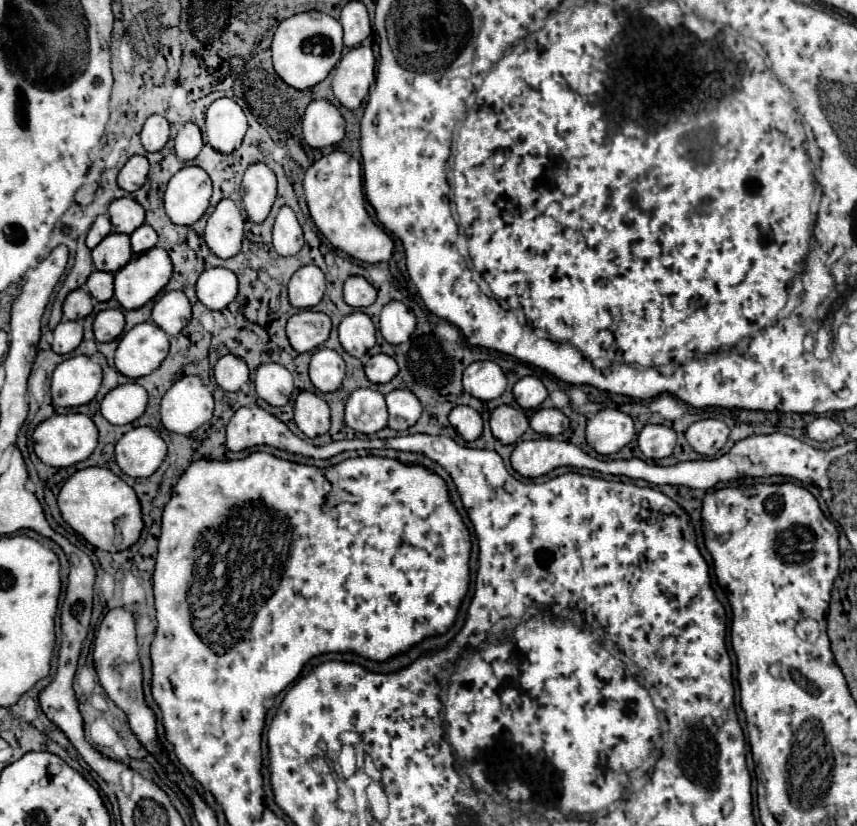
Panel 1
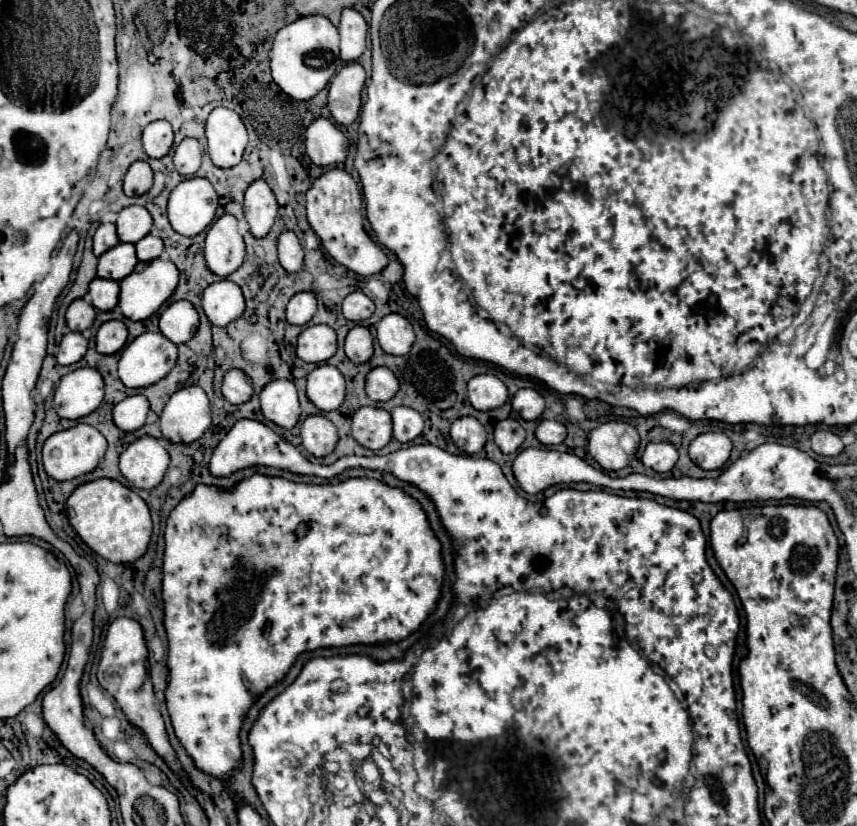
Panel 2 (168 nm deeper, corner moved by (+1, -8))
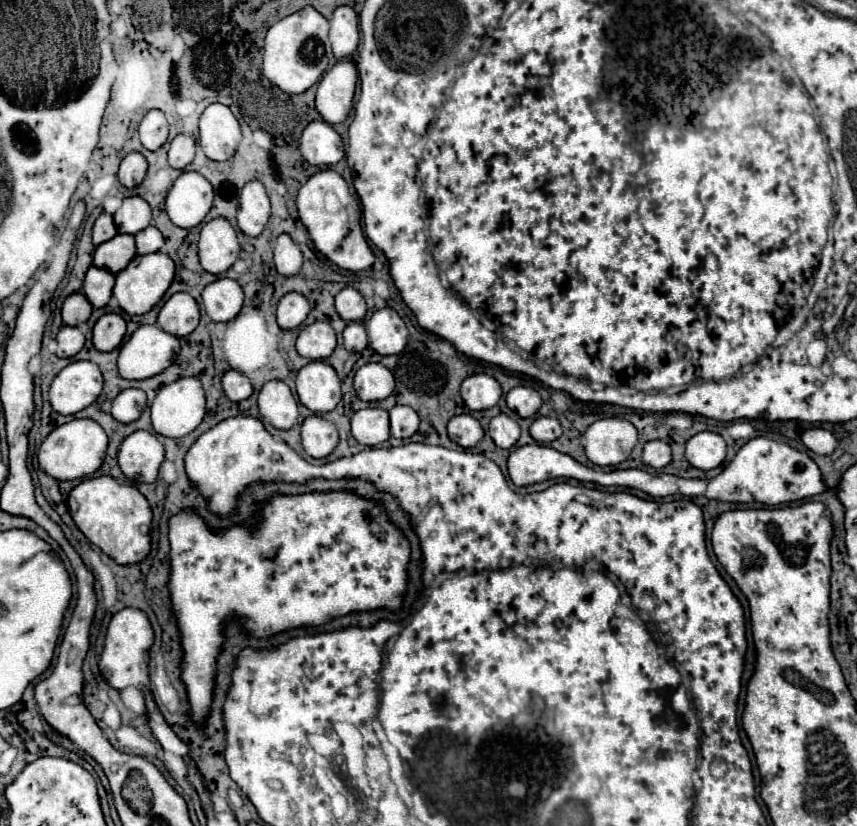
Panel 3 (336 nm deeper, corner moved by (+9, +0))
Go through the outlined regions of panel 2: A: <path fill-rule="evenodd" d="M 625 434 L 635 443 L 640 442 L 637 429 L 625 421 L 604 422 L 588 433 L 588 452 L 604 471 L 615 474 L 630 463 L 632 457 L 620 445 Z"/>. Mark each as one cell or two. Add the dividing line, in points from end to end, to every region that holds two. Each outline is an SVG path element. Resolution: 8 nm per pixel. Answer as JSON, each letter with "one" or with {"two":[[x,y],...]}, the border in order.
{"A":"one"}

